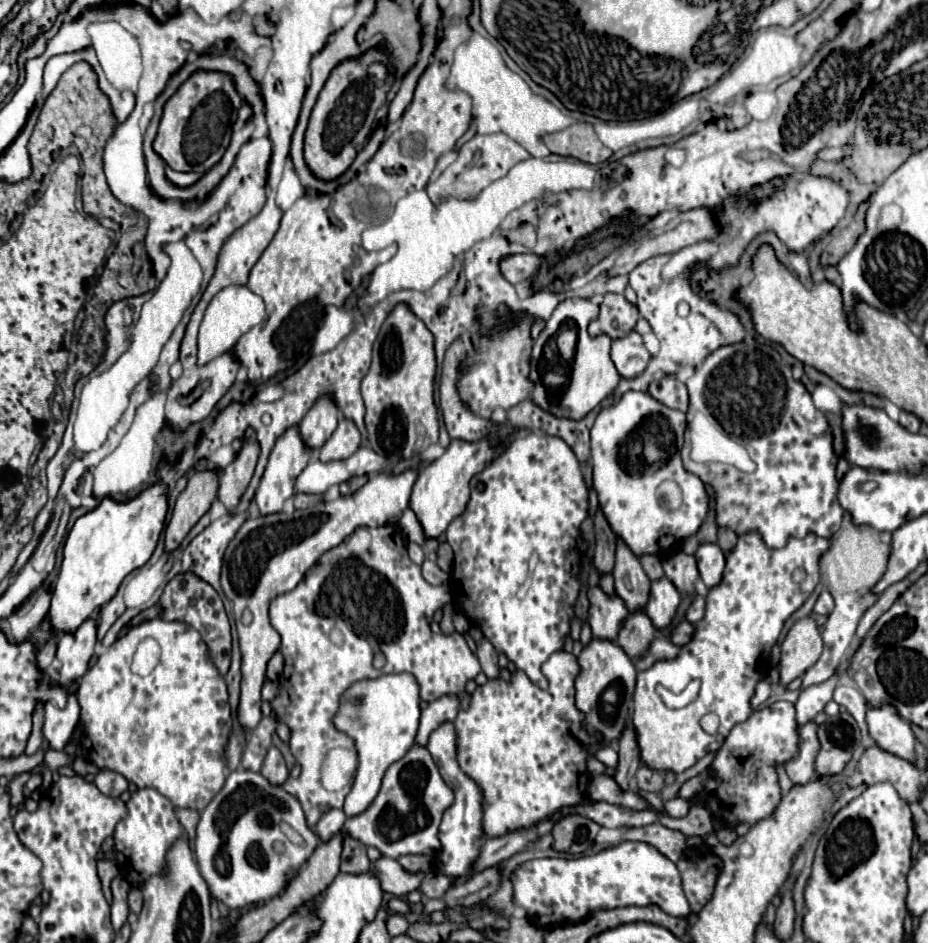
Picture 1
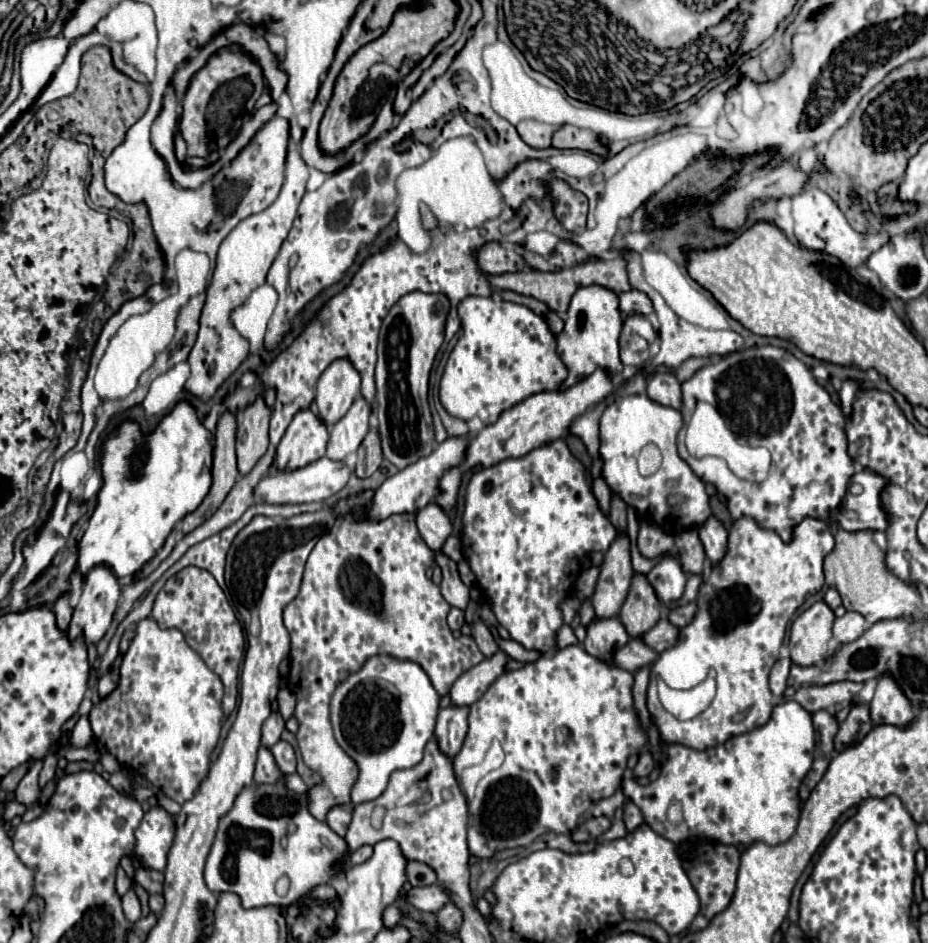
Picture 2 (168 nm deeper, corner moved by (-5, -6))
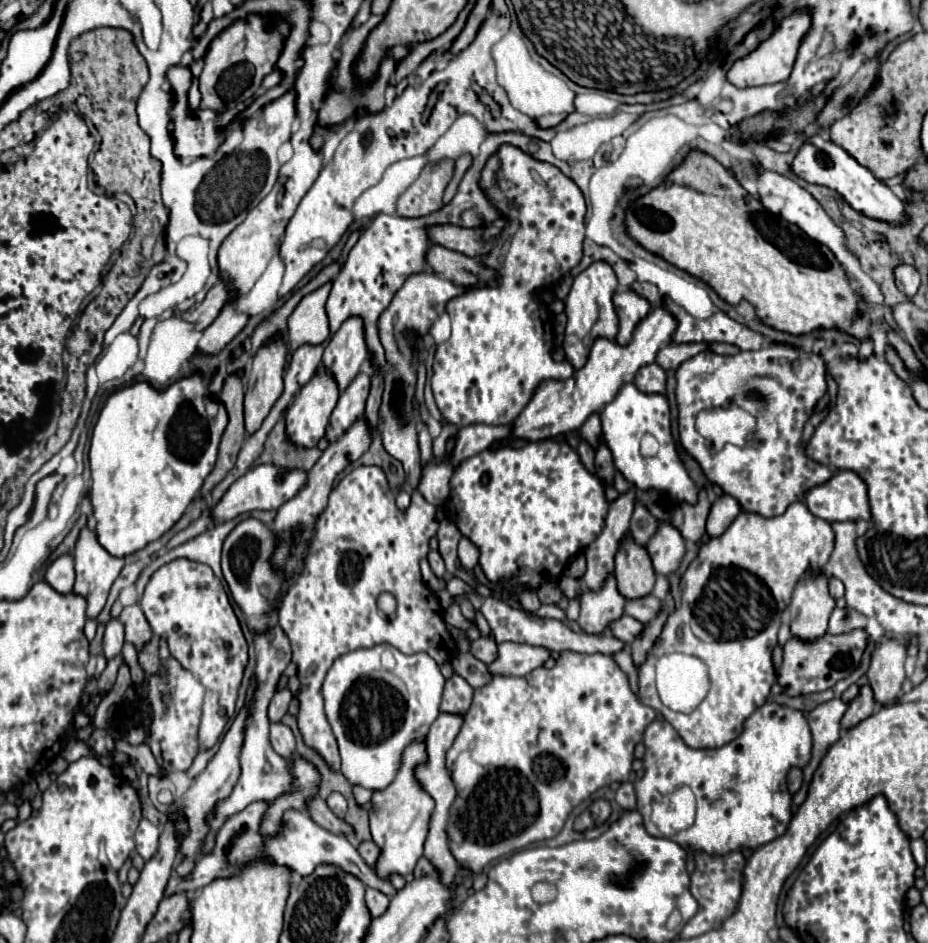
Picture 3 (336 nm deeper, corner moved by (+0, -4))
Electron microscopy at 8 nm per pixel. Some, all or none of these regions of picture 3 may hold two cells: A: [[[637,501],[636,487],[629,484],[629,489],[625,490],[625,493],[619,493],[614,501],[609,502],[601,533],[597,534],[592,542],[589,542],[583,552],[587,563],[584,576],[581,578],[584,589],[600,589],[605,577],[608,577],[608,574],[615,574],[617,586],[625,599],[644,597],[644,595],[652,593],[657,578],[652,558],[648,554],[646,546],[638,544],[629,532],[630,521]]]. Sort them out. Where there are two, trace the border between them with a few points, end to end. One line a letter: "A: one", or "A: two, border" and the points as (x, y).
A: two, border (629, 532), (621, 539), (616, 549), (613, 573)

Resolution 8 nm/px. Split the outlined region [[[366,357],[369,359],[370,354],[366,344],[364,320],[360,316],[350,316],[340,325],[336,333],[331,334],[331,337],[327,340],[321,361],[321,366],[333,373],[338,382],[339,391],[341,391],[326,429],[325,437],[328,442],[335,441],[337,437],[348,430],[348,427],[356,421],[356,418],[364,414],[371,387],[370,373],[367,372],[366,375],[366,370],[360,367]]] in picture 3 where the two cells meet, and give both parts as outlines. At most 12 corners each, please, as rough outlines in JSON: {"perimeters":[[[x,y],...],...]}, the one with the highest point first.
{"perimeters":[[[350,316],[326,342],[321,366],[343,392],[369,359],[364,320]],[[362,370],[341,392],[325,437],[335,441],[363,416],[371,376]]]}

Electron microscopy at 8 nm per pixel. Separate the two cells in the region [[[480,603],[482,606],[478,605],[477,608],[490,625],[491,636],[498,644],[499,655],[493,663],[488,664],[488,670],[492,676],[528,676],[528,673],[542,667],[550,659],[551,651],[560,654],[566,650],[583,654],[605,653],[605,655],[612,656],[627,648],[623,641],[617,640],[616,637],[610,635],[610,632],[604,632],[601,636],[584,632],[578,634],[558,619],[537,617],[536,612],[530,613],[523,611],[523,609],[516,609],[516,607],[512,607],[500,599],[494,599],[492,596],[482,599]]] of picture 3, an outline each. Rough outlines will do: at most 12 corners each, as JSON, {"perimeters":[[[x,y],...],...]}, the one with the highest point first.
{"perimeters":[[[492,596],[477,608],[496,644],[512,641],[611,656],[627,648],[604,632],[578,634]],[[512,641],[497,646],[492,676],[525,677],[551,657],[543,646]]]}

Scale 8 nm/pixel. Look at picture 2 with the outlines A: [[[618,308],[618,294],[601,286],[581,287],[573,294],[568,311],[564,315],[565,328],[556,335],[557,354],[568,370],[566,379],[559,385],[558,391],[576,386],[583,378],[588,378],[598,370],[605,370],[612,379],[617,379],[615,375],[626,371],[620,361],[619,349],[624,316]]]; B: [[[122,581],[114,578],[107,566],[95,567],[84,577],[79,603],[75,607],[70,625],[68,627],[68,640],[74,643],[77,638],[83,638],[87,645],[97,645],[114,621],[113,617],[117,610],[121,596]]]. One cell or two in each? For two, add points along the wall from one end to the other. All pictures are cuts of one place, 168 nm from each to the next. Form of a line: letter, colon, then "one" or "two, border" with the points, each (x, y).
A: one
B: one

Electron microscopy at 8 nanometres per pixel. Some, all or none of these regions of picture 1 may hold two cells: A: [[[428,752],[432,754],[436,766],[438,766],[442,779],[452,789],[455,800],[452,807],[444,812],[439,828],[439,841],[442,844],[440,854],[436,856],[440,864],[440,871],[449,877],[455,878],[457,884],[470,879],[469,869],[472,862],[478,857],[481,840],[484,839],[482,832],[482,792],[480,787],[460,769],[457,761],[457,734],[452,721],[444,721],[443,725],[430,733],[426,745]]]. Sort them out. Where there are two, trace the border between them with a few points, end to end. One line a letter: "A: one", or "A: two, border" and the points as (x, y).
A: one

